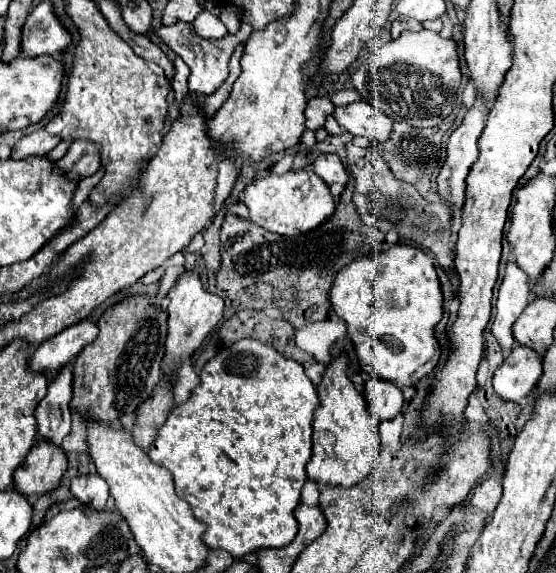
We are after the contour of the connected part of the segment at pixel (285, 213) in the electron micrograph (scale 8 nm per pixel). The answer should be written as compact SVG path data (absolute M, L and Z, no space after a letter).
M320 154L314 162L314 170L290 170L286 174L268 174L264 178L256 178L250 186L246 186L244 204L248 206L250 220L254 224L280 236L294 236L314 230L324 220L334 216L336 204L328 190L328 184L334 182L346 184L348 172L336 154Z

